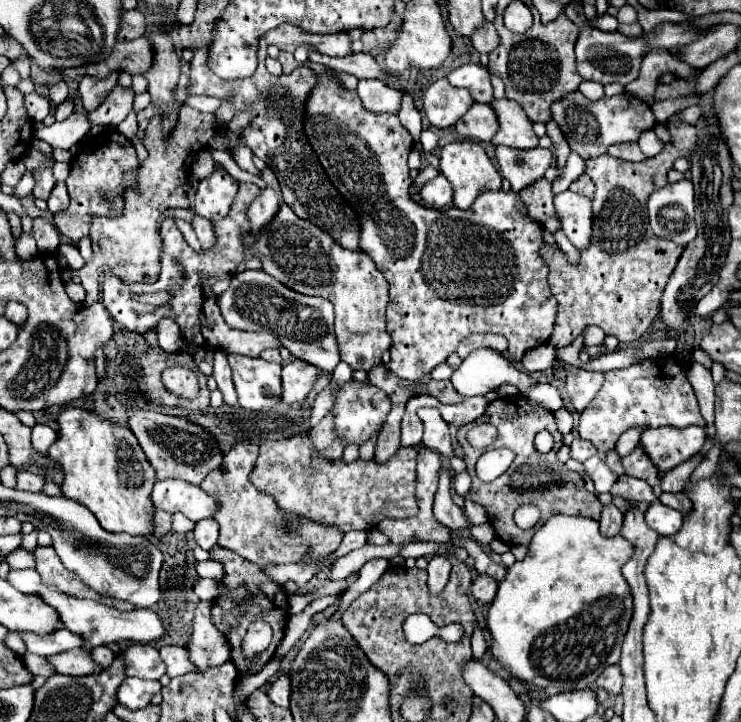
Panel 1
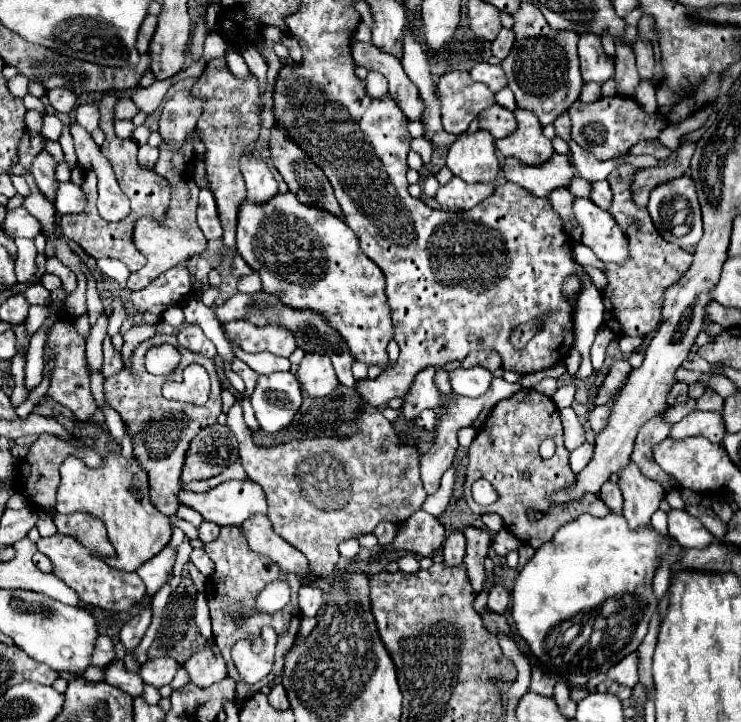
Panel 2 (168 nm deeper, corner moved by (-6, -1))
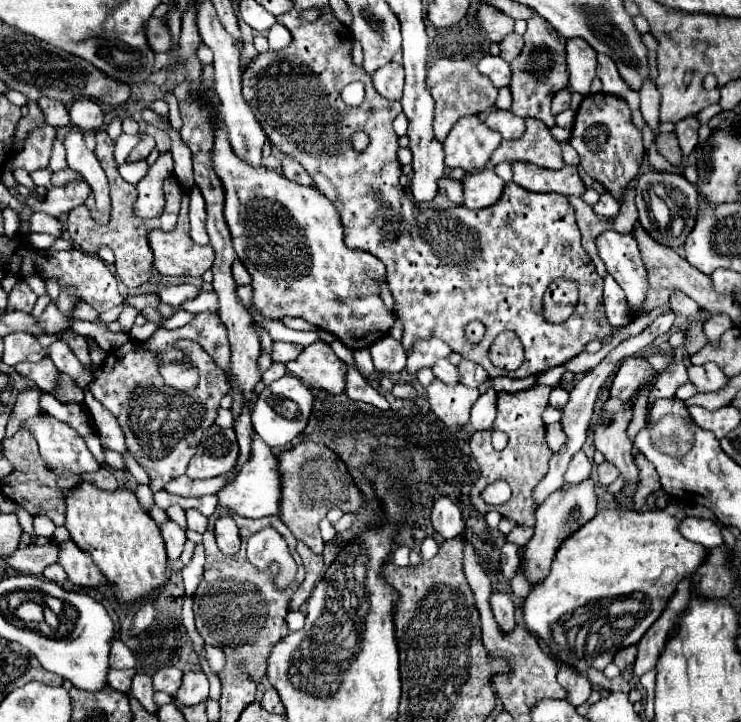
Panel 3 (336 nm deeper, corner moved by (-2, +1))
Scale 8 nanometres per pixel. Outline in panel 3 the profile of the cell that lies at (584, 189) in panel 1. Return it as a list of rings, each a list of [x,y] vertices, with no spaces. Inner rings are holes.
[[[609,192],[601,194],[601,200],[593,206],[595,214],[599,216],[605,216],[605,218],[615,218],[619,214],[619,204],[613,202],[613,196]]]

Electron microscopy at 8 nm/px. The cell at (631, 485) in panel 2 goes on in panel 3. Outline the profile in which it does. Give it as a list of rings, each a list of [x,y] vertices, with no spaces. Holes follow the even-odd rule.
[[[609,398],[601,406],[599,414],[599,424],[595,426],[593,438],[595,438],[595,448],[611,460],[621,476],[627,480],[625,494],[631,494],[637,486],[637,466],[633,464],[633,444],[627,436],[627,426],[633,418],[633,406],[629,402],[623,402],[619,398]]]

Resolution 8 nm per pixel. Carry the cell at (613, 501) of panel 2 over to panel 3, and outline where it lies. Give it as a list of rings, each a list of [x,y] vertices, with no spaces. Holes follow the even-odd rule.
[[[605,460],[605,462],[601,462],[601,464],[597,466],[597,478],[599,478],[599,482],[601,482],[603,486],[613,484],[613,482],[617,480],[617,476],[619,476],[619,470],[617,470],[609,460]]]

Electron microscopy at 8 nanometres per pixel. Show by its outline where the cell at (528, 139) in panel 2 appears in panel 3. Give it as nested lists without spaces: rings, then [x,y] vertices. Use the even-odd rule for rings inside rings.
[[[527,120],[527,130],[519,140],[503,140],[493,152],[491,164],[499,162],[533,162],[541,168],[559,170],[565,166],[561,156],[561,144],[551,136],[549,128],[541,120]]]

